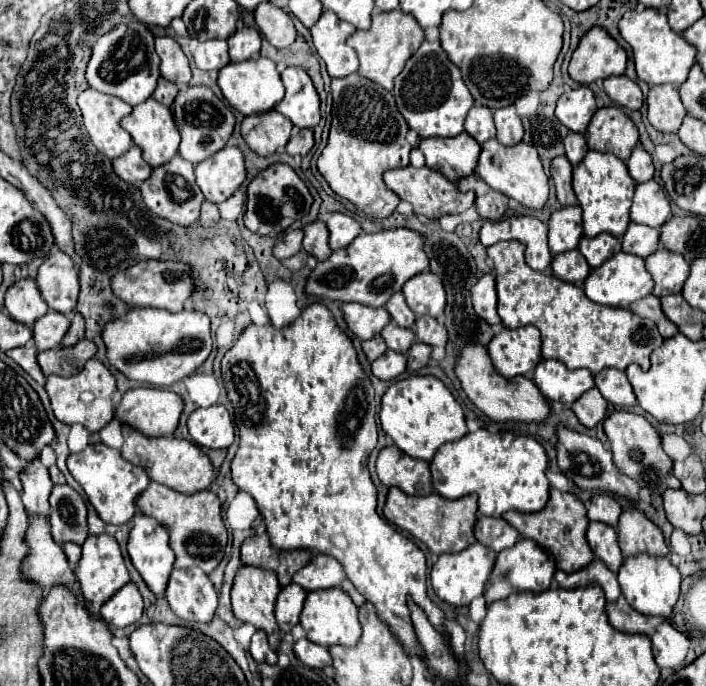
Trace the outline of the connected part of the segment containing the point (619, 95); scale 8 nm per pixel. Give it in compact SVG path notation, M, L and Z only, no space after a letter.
M613 76L605 80L605 92L609 94L609 98L629 110L639 110L643 104L643 94L641 88L629 80L627 76Z

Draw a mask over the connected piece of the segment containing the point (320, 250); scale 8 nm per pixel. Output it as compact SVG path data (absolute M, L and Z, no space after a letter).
M311 222L307 226L303 226L305 238L303 238L303 250L311 256L315 256L317 260L325 260L331 254L329 248L329 230L323 222Z

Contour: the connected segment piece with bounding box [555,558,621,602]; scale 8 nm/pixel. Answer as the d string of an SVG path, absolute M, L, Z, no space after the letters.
M595 558L589 566L577 570L577 572L571 572L571 574L567 574L563 570L557 570L555 580L557 580L557 584L561 588L581 588L581 586L597 584L597 586L601 586L605 590L605 598L609 602L613 602L621 594L617 574L613 574L599 558Z

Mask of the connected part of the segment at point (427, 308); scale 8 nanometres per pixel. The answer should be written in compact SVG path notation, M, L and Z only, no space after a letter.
M421 272L405 282L403 296L407 300L407 306L417 316L433 316L441 318L445 308L445 290L441 286L441 278L437 278L431 272Z

